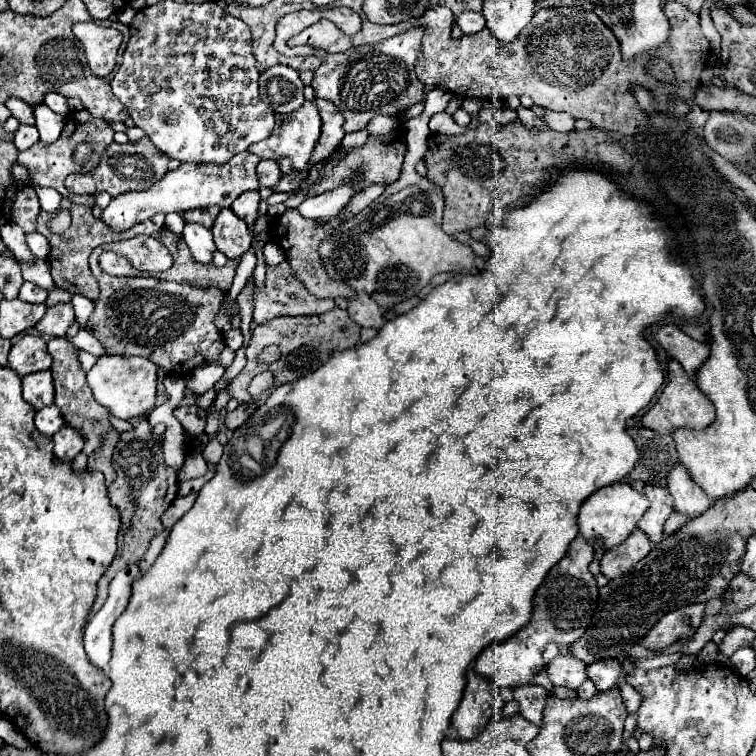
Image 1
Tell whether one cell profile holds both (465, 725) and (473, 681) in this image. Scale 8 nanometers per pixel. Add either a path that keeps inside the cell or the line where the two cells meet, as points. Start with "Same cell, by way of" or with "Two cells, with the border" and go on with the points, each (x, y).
Same cell, by way of (467, 703)

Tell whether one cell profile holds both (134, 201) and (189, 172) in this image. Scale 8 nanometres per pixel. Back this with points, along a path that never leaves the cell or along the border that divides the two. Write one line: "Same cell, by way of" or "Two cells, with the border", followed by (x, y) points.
Same cell, by way of (165, 193)

